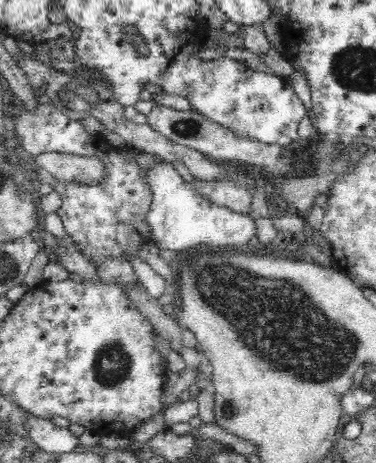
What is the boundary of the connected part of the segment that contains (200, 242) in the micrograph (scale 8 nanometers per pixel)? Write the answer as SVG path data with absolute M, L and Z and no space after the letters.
M162 161L141 173L150 186L151 206L145 217L150 226L153 241L160 250L186 251L188 249L233 249L253 244L256 233L255 220L249 215L220 207L202 197L190 183L179 177L173 163Z

